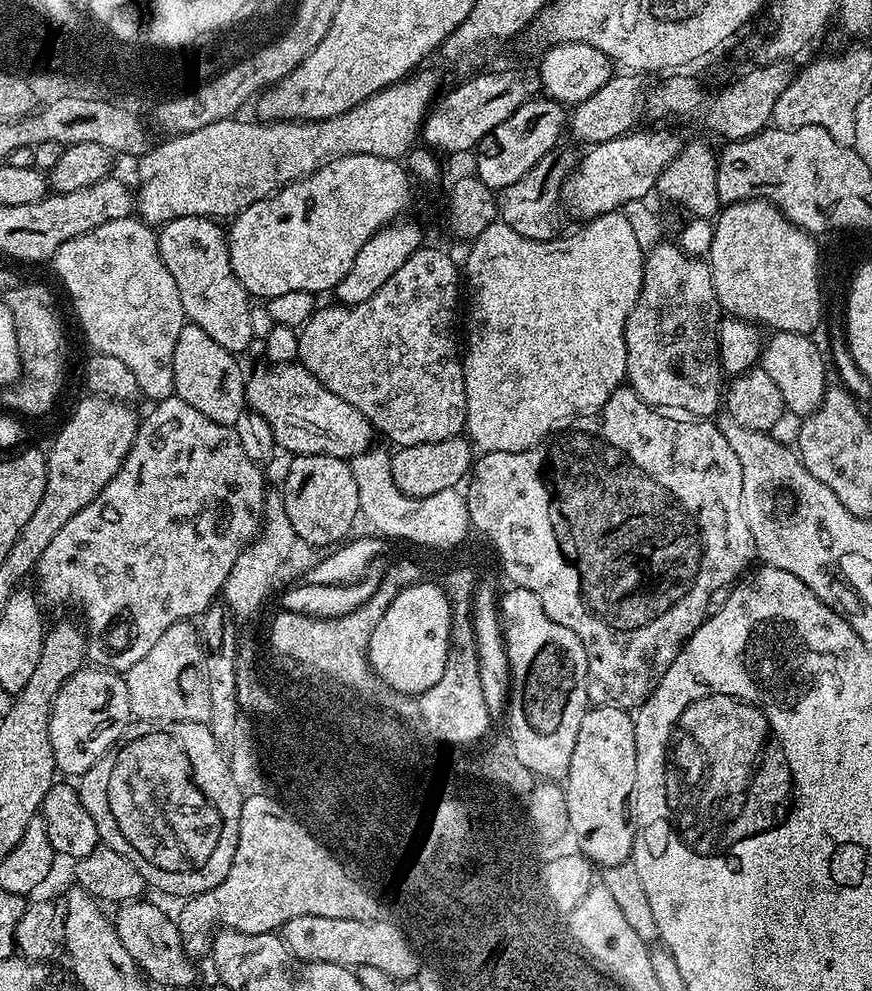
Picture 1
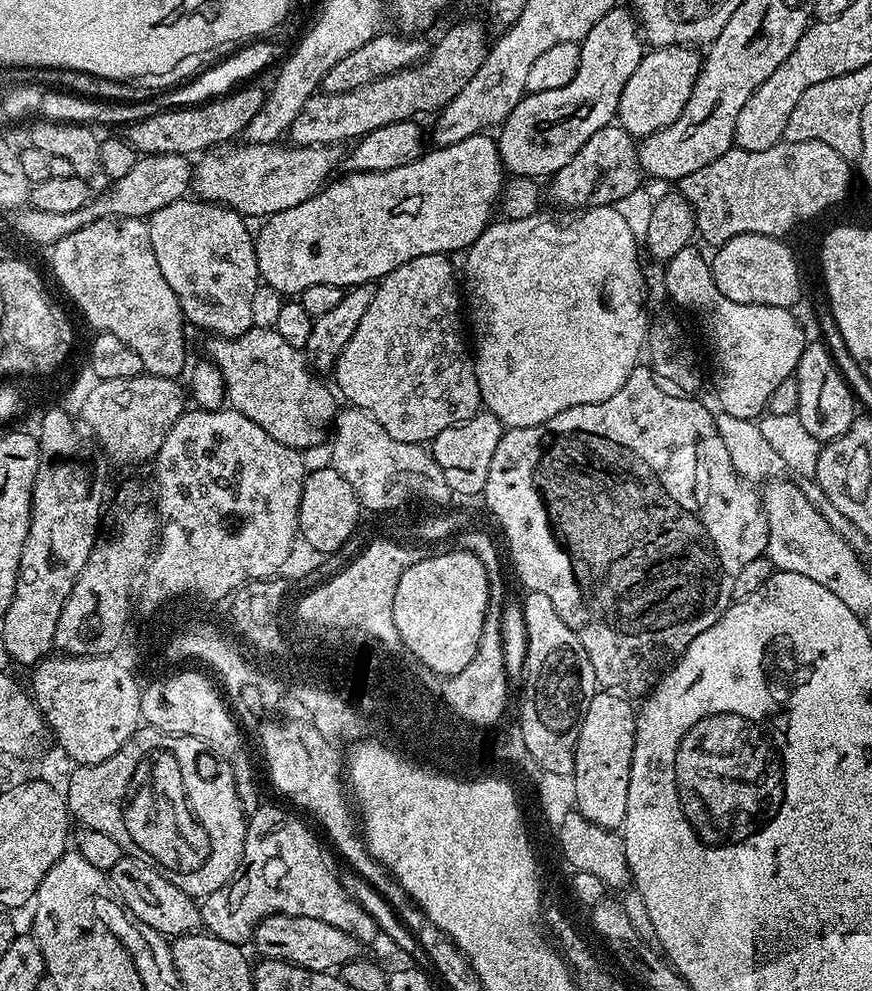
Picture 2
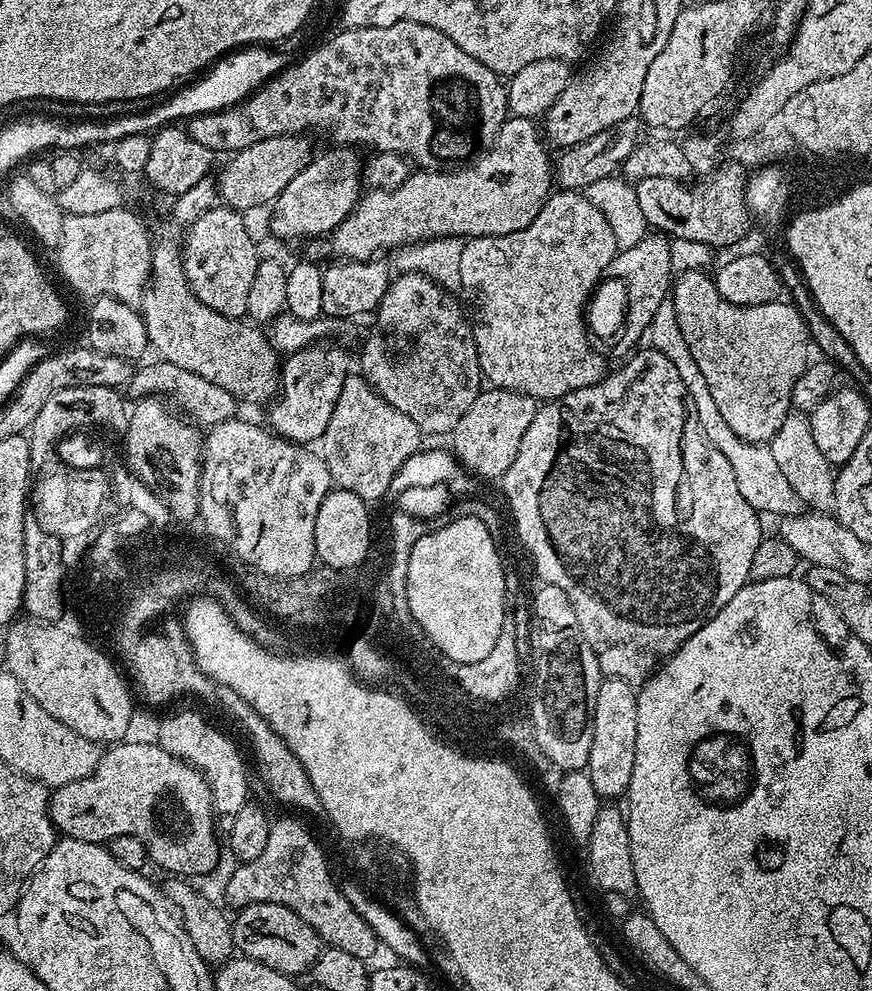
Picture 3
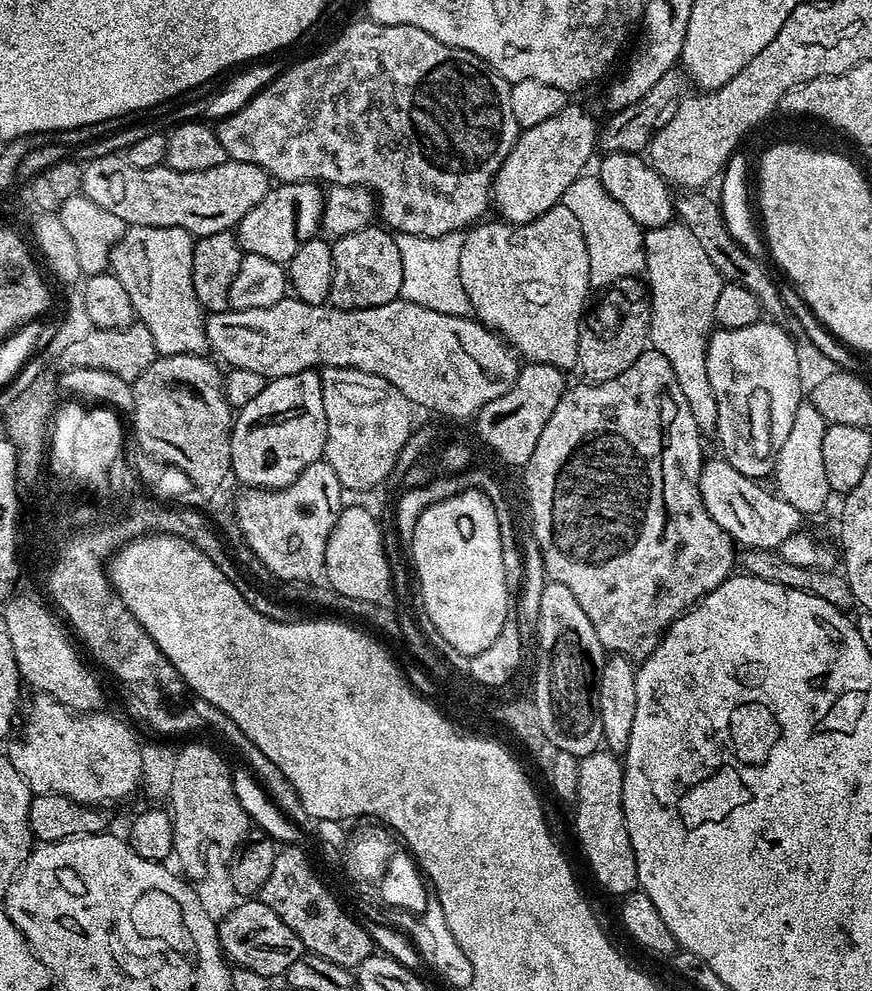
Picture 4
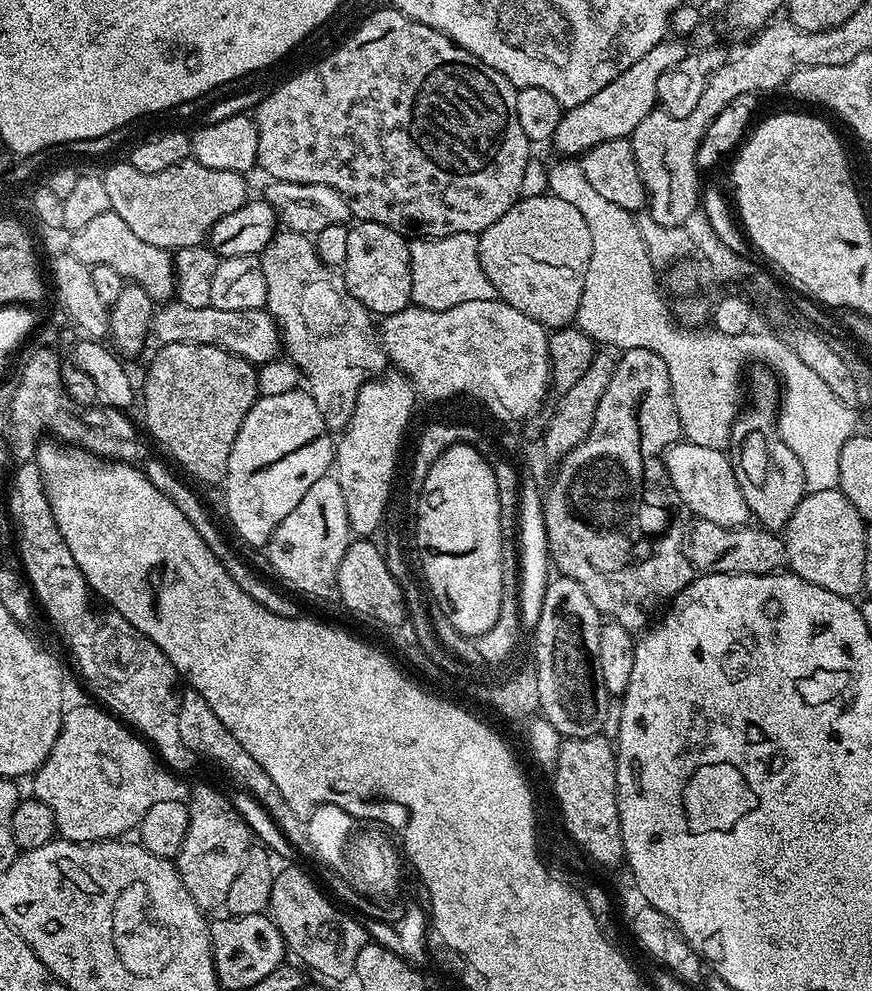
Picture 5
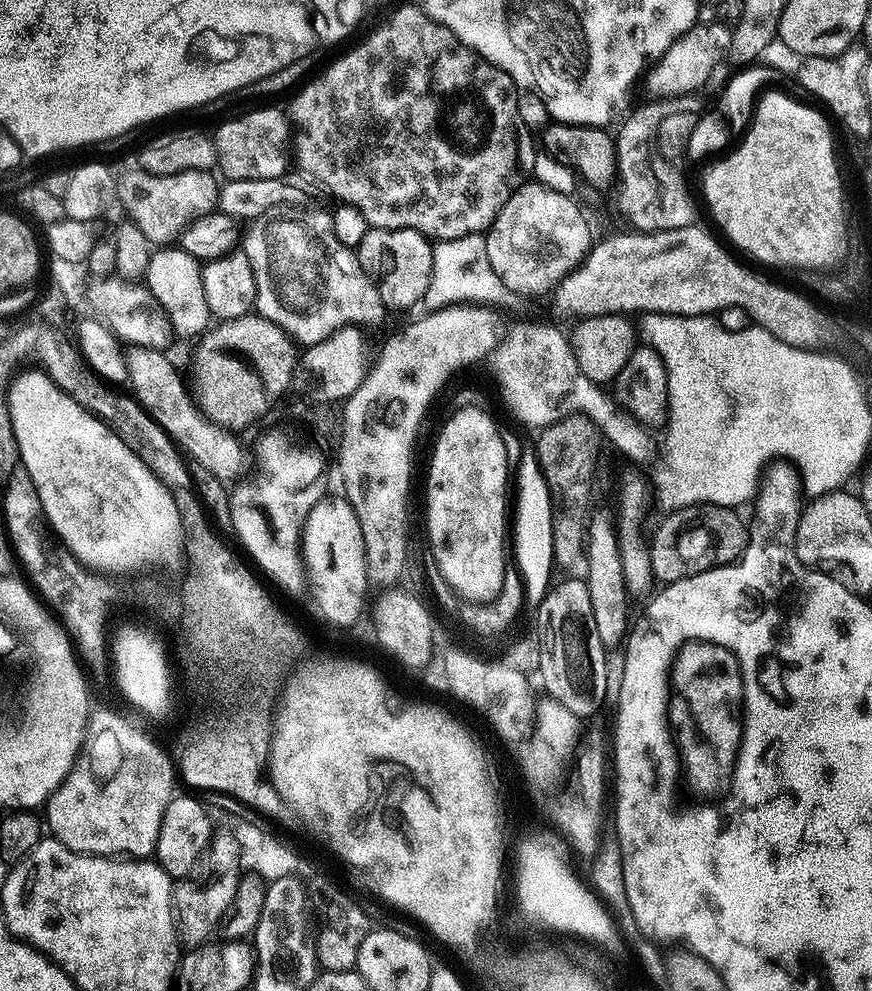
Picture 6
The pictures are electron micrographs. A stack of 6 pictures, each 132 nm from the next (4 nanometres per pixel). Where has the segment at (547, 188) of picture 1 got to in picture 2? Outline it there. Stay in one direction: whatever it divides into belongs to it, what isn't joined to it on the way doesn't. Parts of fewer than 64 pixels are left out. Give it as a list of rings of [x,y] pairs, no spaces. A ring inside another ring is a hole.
[[[613,122],[594,130],[586,146],[551,177],[552,200],[564,208],[584,210],[615,206],[626,194],[642,186],[642,169],[637,141],[619,123]]]

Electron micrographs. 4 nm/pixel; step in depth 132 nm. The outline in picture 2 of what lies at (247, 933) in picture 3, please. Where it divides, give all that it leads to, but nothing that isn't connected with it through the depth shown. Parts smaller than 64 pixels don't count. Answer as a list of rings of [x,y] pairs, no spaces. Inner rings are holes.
[[[267,916],[256,928],[251,943],[269,960],[285,960],[302,966],[311,972],[330,972],[339,970],[346,962],[361,959],[362,946],[346,930],[330,926],[318,918],[301,916]]]

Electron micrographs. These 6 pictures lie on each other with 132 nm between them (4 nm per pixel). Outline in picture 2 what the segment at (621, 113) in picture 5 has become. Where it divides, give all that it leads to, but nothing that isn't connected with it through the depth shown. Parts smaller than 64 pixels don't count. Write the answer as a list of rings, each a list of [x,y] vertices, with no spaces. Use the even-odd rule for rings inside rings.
[[[491,135],[471,136],[449,148],[433,147],[431,150],[425,151],[424,155],[418,157],[414,162],[394,166],[394,170],[382,170],[381,172],[349,171],[348,176],[342,177],[341,180],[336,178],[325,184],[319,192],[315,192],[310,198],[306,198],[306,202],[302,202],[290,210],[282,210],[278,214],[267,217],[261,223],[264,225],[261,226],[260,232],[258,228],[254,236],[261,281],[274,286],[274,290],[278,290],[285,297],[296,298],[299,297],[302,290],[306,290],[306,286],[338,286],[347,290],[356,287],[358,284],[379,282],[383,280],[386,274],[390,274],[395,268],[402,266],[402,262],[410,262],[410,258],[422,258],[422,254],[463,253],[483,234],[484,229],[488,227],[493,219],[492,207],[495,204],[497,207],[506,181],[504,164],[500,161],[500,149],[497,141],[493,137],[491,140],[488,136]]]

